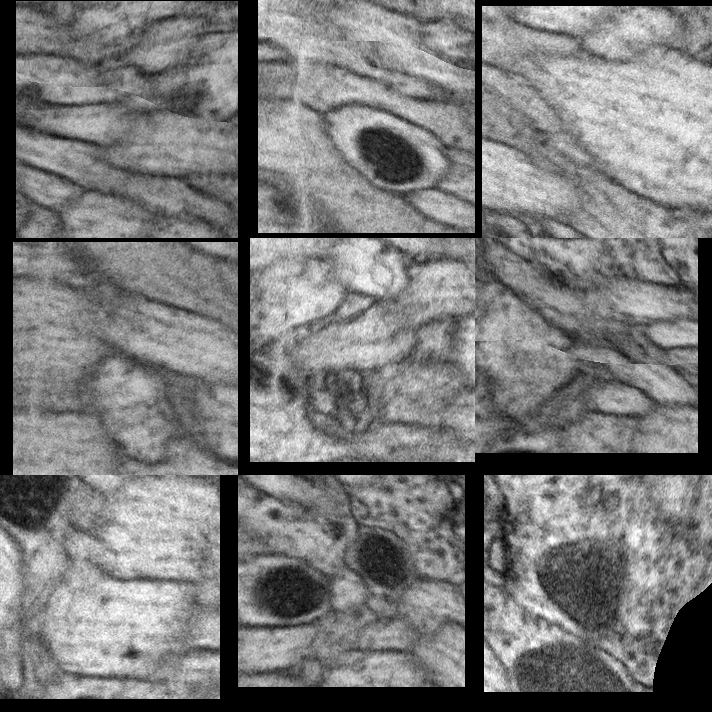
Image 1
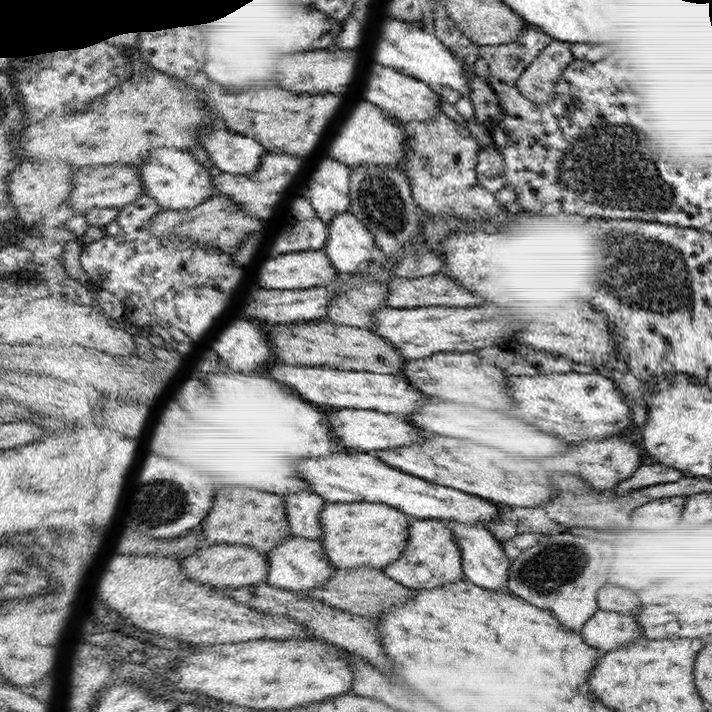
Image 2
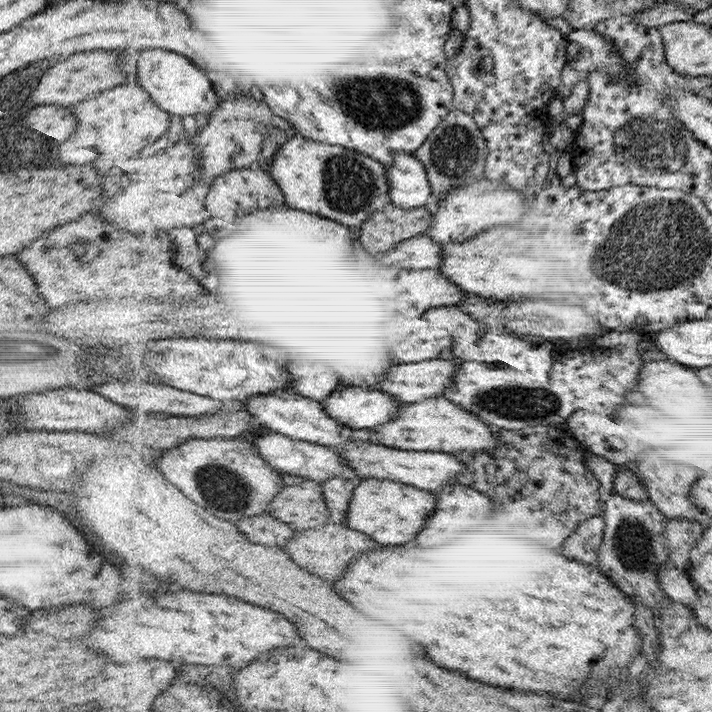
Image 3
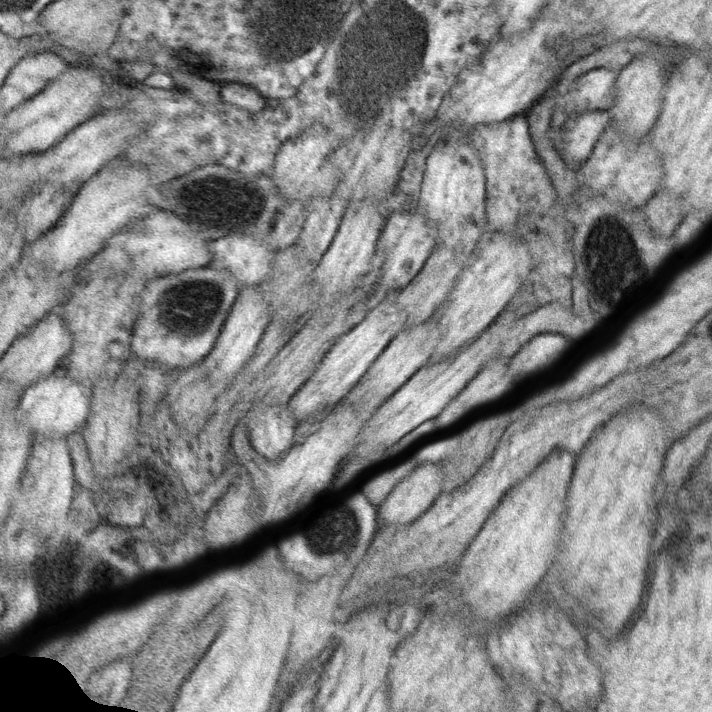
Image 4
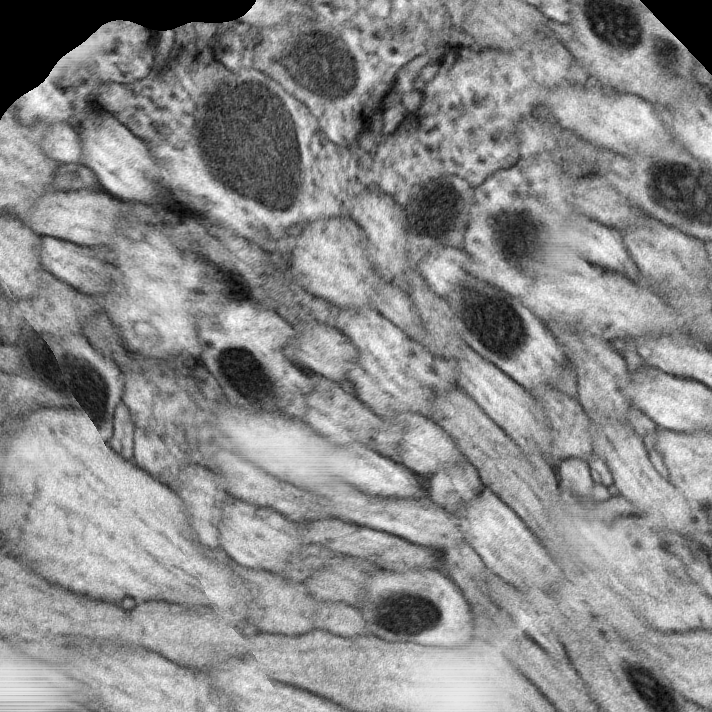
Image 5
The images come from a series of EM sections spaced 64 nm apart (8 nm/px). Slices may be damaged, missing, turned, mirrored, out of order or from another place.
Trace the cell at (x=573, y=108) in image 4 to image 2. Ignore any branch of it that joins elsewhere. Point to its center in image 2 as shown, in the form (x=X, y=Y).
(x=703, y=510)

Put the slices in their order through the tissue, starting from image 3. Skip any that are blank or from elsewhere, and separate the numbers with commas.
3, 5, 1, 4, 2

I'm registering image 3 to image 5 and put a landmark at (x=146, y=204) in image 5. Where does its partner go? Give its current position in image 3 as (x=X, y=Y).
(x=665, y=352)

